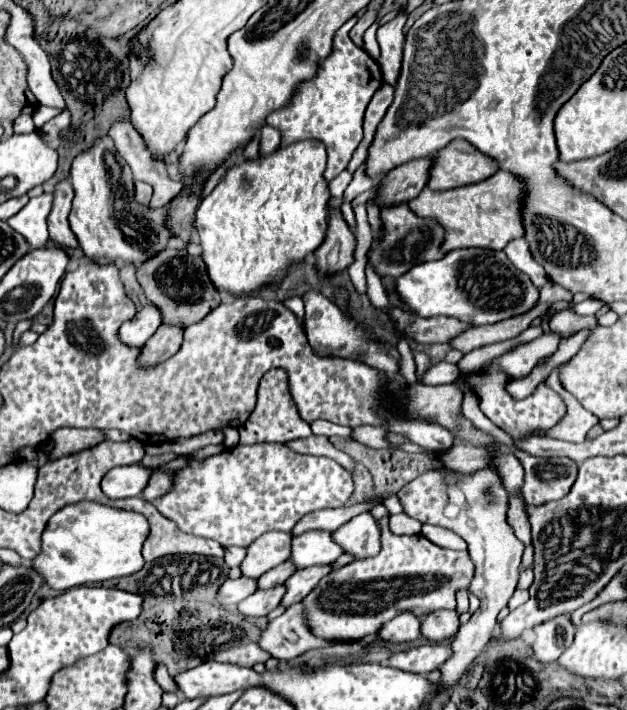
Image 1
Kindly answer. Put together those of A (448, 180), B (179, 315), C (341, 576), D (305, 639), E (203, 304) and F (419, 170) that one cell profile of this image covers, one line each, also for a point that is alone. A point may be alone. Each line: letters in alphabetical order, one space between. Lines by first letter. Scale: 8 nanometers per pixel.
A
B E
C
D
F

